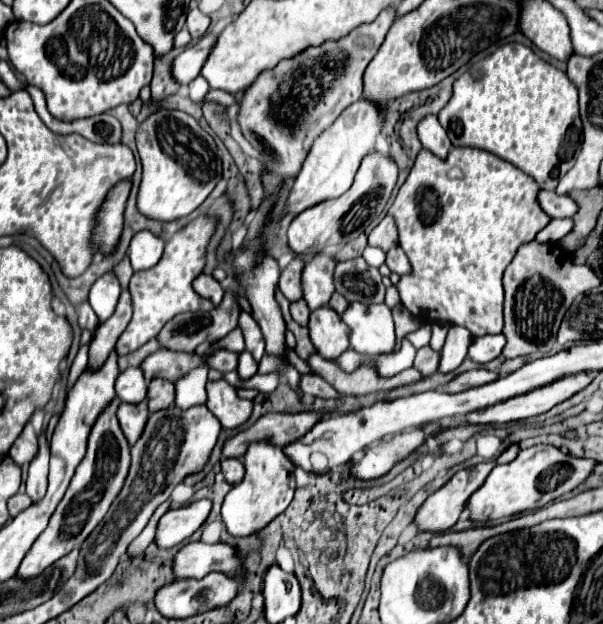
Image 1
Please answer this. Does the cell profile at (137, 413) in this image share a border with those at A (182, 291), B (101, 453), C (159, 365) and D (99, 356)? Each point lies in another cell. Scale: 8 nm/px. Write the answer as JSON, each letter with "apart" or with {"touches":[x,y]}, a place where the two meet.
{"A":"apart","B":{"touches":[119,426]},"C":"apart","D":"apart"}

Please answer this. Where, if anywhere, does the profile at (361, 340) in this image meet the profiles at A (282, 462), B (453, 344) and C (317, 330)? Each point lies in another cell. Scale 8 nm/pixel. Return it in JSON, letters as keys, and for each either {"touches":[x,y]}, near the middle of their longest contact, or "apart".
{"A":"apart","B":"apart","C":{"touches":[348,329]}}

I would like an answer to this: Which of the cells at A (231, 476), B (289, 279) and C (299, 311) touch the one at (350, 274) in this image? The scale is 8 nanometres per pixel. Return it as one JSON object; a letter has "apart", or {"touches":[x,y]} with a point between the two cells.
{"A":"apart","B":"apart","C":"apart"}

